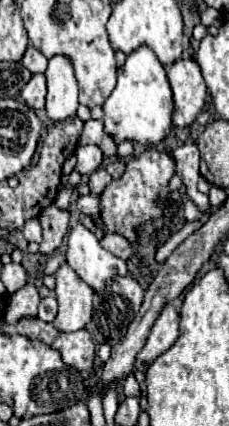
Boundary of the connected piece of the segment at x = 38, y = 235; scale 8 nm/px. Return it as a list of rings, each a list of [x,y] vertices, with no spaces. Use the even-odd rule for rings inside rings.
[[[30,219],[30,221],[24,225],[22,233],[24,233],[24,237],[26,237],[28,241],[36,241],[36,243],[42,241],[42,227],[40,227],[38,219]]]

